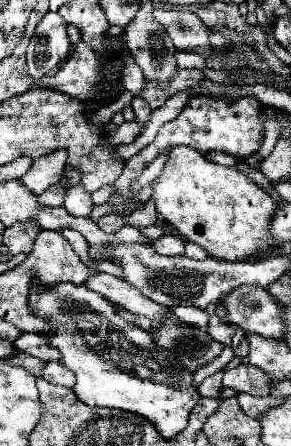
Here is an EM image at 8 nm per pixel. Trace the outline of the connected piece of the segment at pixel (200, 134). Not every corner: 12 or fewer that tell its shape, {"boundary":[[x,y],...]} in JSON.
{"boundary":[[196,95],[130,157],[114,191],[176,145],[246,159],[262,145],[262,105]]}

